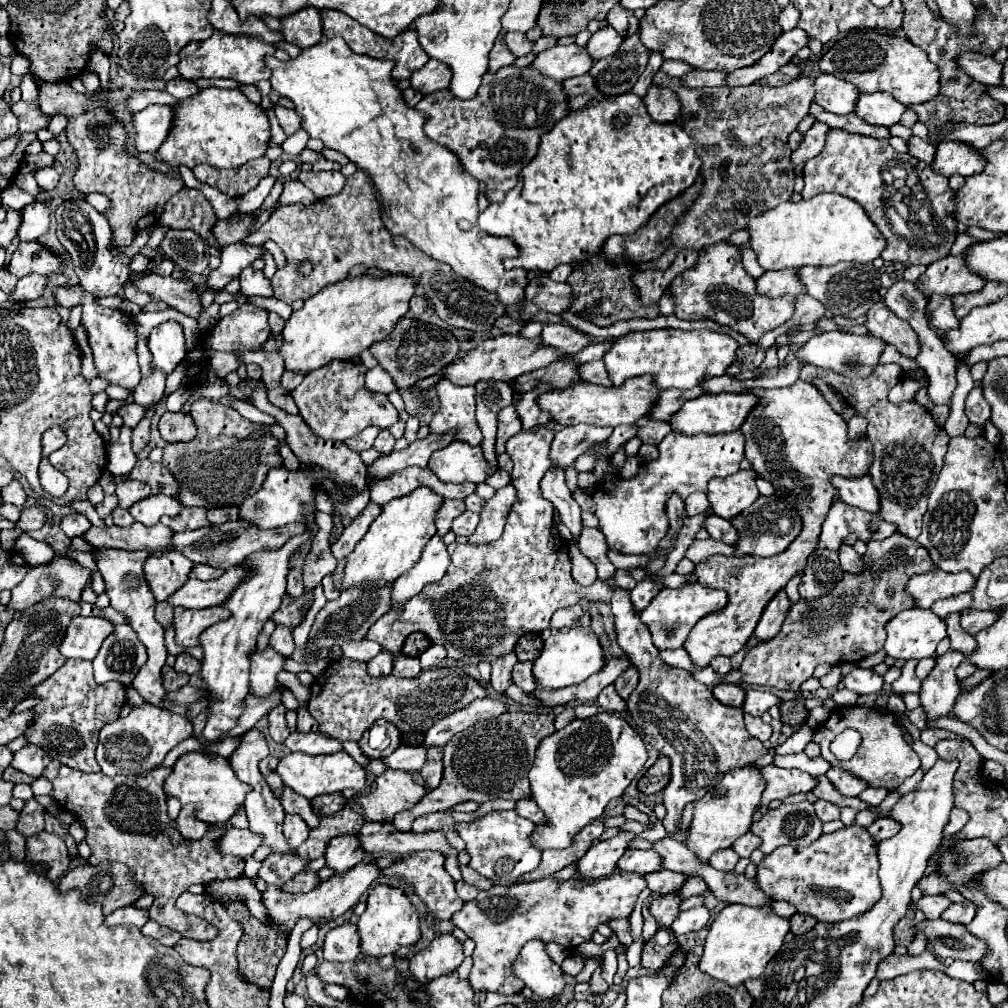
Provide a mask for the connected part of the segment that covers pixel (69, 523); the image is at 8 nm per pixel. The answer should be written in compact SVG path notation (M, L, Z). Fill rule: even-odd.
M72 513L72 515L68 515L68 517L62 519L62 525L60 527L72 539L72 537L84 535L84 531L88 531L88 527L90 527L90 521L82 513Z

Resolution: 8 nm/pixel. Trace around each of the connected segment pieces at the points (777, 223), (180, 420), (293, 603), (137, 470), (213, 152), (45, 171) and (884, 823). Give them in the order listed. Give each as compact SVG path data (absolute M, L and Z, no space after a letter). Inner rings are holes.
M820 193L808 201L786 201L778 207L752 217L748 223L750 249L756 253L762 269L784 269L784 267L806 267L806 265L834 265L838 261L870 263L880 257L886 247L884 237L876 231L876 225L868 219L862 207L836 193Z
M166 411L162 417L160 417L160 423L158 423L158 429L160 429L160 435L166 443L176 443L176 441L190 441L194 435L196 435L196 425L194 421L190 419L188 413L170 413Z
M312 593L308 597L304 595L300 599L292 599L290 595L284 595L280 609L272 615L272 621L294 629L294 627L300 625L300 609L310 607L310 605L312 605Z
M138 459L134 469L128 475L112 475L114 483L120 483L124 479L136 479L136 481L144 481L152 487L152 493L158 495L178 495L180 487L178 481L174 479L174 475L162 465L162 463L152 463L150 459Z
M206 87L200 89L194 97L182 99L178 101L174 107L174 119L172 119L172 127L170 133L166 137L166 141L158 147L156 161L166 163L168 167L182 167L186 165L188 169L196 167L196 165L212 165L218 169L230 169L230 167L240 167L244 163L248 163L250 159L258 159L264 155L264 151L268 149L268 141L270 141L270 123L268 117L264 115L260 105L254 105L252 101L246 99L246 95L238 89L218 89L218 87Z
M42 167L36 169L36 181L42 191L52 191L58 185L58 171L54 167Z
M886 817L886 819L874 821L874 823L868 827L868 831L872 831L872 837L874 837L876 841L884 841L884 839L888 839L888 837L894 837L894 835L900 831L900 823L894 821L894 819L890 819L890 817Z

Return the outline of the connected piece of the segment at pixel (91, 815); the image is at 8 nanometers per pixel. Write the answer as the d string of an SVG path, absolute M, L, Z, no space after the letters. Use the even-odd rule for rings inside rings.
M52 761L44 769L44 777L50 779L50 783L54 785L52 797L62 805L62 809L68 807L68 811L72 811L78 817L78 821L86 827L86 843L92 849L92 855L88 861L90 863L102 863L102 861L124 863L132 871L132 879L138 883L138 887L144 893L152 895L156 901L150 907L152 921L172 929L172 931L178 931L182 937L196 939L196 941L208 941L208 939L216 937L216 927L212 927L210 923L206 923L200 917L188 917L184 911L176 909L174 903L176 903L178 895L194 883L206 885L212 879L226 879L226 877L242 875L244 859L236 859L232 855L220 855L214 849L214 839L220 837L222 833L212 835L212 831L208 831L204 835L204 839L200 839L200 841L186 841L186 839L182 839L182 835L178 835L174 821L166 813L166 795L162 789L162 783L168 777L168 771L172 771L172 769L156 767L156 769L148 771L148 775L140 775L140 777L118 775L116 779L112 779L112 777L106 777L102 771L100 773L82 773L72 767L64 767L58 761Z

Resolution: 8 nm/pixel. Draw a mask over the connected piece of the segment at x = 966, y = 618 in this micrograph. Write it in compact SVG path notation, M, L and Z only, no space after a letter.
M966 609L960 615L960 625L964 631L968 631L970 635L976 635L978 631L982 631L984 627L990 627L996 619L994 611L976 611L976 609Z

